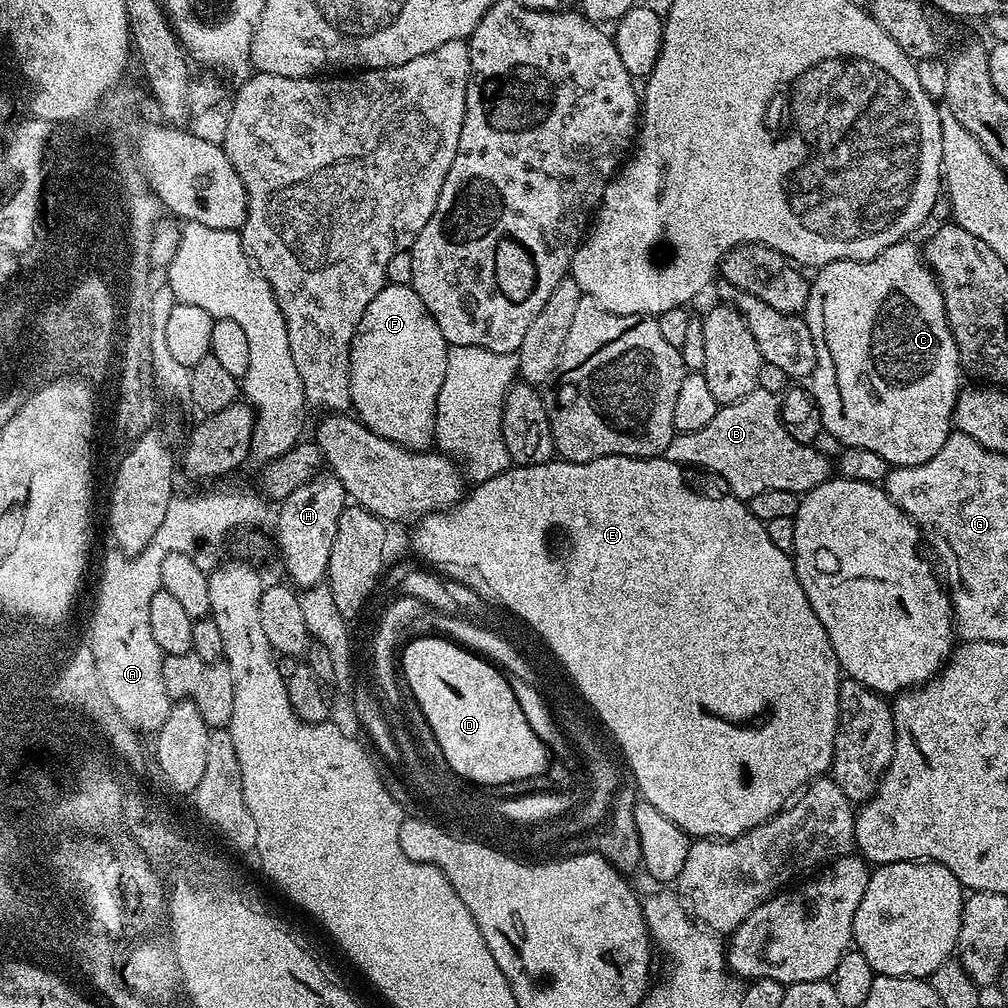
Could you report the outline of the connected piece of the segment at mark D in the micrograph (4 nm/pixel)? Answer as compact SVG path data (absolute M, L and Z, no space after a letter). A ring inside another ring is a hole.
M447 638L410 641L402 649L402 680L408 683L416 699L415 707L425 716L451 771L476 786L499 786L533 778L545 772L550 763L550 753L540 748L540 738L531 730L530 722L526 722L514 690L504 688L504 680L496 676L496 667Z

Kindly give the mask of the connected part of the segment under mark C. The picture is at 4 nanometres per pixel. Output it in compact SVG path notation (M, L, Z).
M915 239L900 240L894 246L882 250L869 260L832 260L819 269L816 277L812 276L809 286L809 298L803 310L803 318L808 323L810 338L814 338L814 354L816 365L810 377L810 391L816 399L818 410L822 414L824 432L832 435L844 448L861 448L870 450L882 458L886 458L889 466L905 468L918 466L930 462L938 450L946 442L946 438L954 431L952 415L956 409L956 400L960 397L962 387L962 365L958 346L954 342L954 334L950 334L950 326L946 318L946 306L942 298L940 285L936 283L936 275L928 267L923 255L921 245L915 244Z

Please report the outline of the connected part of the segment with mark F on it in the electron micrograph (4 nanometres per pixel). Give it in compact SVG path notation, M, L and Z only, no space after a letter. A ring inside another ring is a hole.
M385 283L384 289L366 306L362 322L350 346L350 394L352 408L361 424L390 442L422 452L433 447L436 438L436 407L438 390L446 382L449 345L438 330L438 322L426 310L426 302L409 285Z

